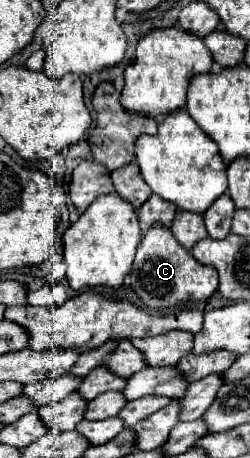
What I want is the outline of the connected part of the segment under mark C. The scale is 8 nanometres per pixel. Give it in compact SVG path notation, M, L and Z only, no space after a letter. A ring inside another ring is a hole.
M153 226L143 236L133 262L133 270L129 274L129 286L151 310L169 310L185 306L187 302L209 300L217 290L217 282L217 270L197 262L191 252L179 246L173 232L163 226Z

